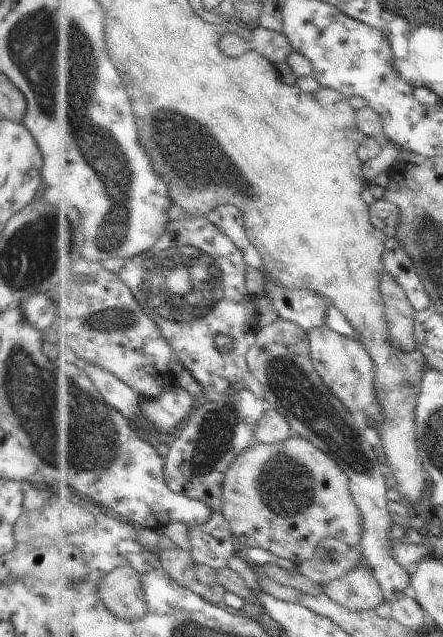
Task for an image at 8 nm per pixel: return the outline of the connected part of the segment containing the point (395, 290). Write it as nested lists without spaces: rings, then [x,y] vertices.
[[[385,271],[382,283],[387,333],[405,352],[417,353],[416,315],[419,312],[407,290],[392,273]]]

